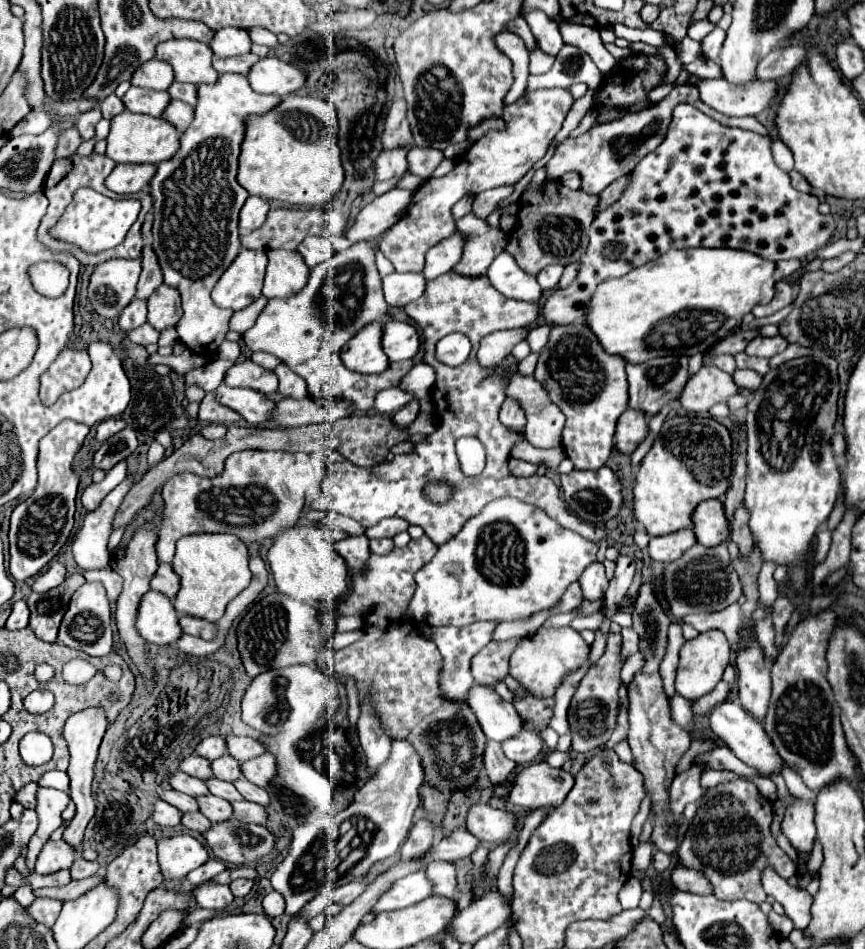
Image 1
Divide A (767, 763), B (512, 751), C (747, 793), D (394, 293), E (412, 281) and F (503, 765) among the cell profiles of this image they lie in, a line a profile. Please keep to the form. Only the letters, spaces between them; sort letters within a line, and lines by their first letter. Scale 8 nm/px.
A
B
C
D E
F

